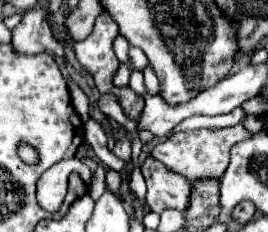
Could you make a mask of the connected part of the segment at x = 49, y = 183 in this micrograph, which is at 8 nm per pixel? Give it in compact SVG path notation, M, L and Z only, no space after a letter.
M78 158L63 160L51 170L47 170L37 182L37 202L43 210L57 212L61 208L63 198L67 194L67 176L71 172L77 172L83 178L87 190L91 188L91 170L86 163Z

